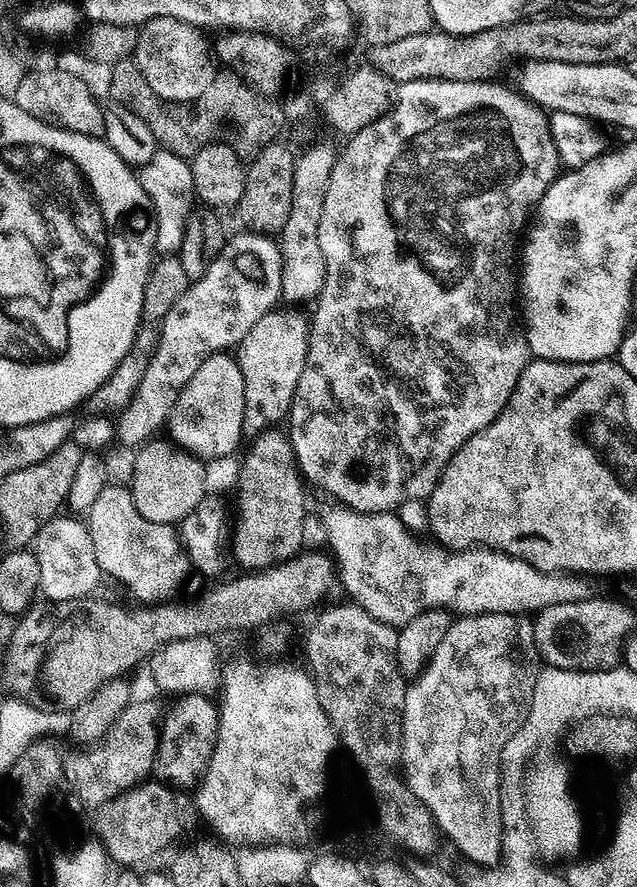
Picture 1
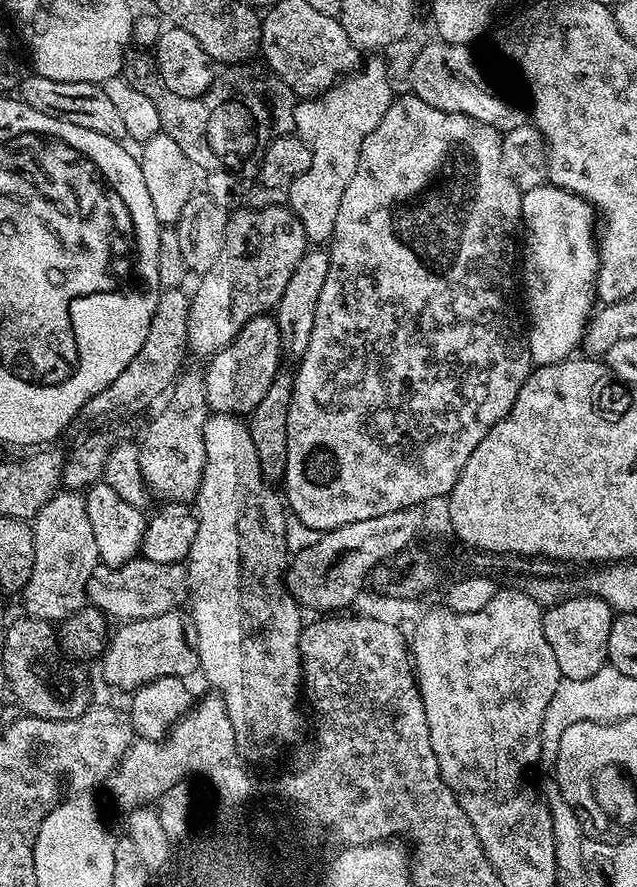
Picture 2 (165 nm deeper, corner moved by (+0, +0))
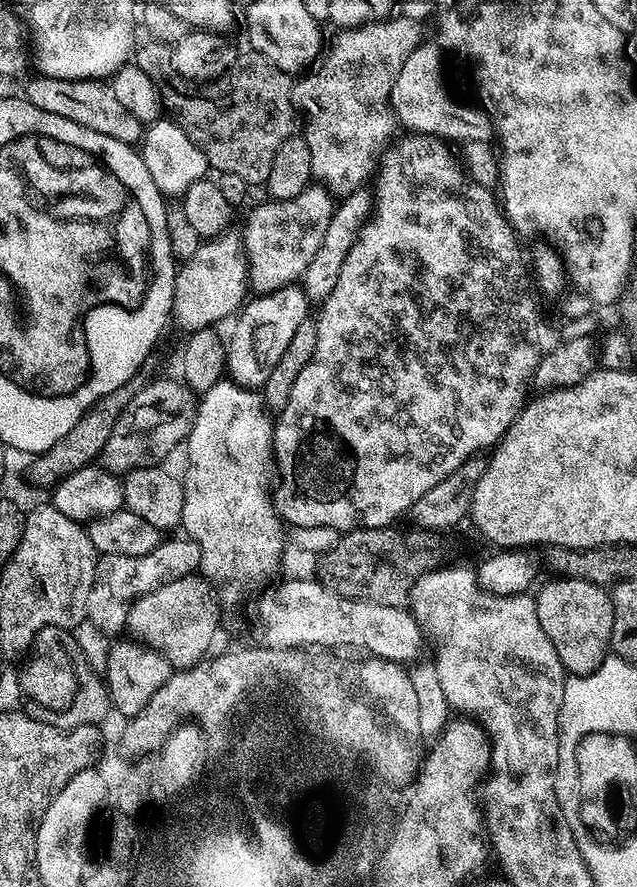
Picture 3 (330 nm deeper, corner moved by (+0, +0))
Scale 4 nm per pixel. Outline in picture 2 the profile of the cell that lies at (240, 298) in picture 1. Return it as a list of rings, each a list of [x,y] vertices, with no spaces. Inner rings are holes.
[[[244,206],[233,211],[228,217],[226,242],[222,242],[222,254],[218,254],[218,262],[214,262],[214,266],[210,266],[210,270],[199,277],[200,285],[197,286],[196,293],[193,291],[190,296],[187,351],[196,356],[204,356],[203,358],[217,356],[239,334],[242,326],[246,326],[246,322],[275,309],[282,298],[282,290],[286,290],[286,282],[290,282],[290,274],[294,274],[308,247],[302,222],[287,206]]]

